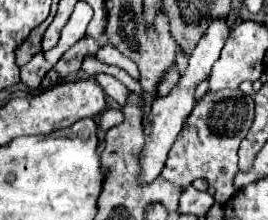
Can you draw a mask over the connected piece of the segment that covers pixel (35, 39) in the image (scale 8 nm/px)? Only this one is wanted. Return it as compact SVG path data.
M48 20L42 22L38 28L32 30L30 38L26 38L26 42L18 48L18 54L16 54L16 64L18 64L18 66L24 66L26 62L30 62L30 58L32 58L34 54L38 54L38 52L42 50L42 36L44 36L44 32L46 32L48 26L50 26Z

